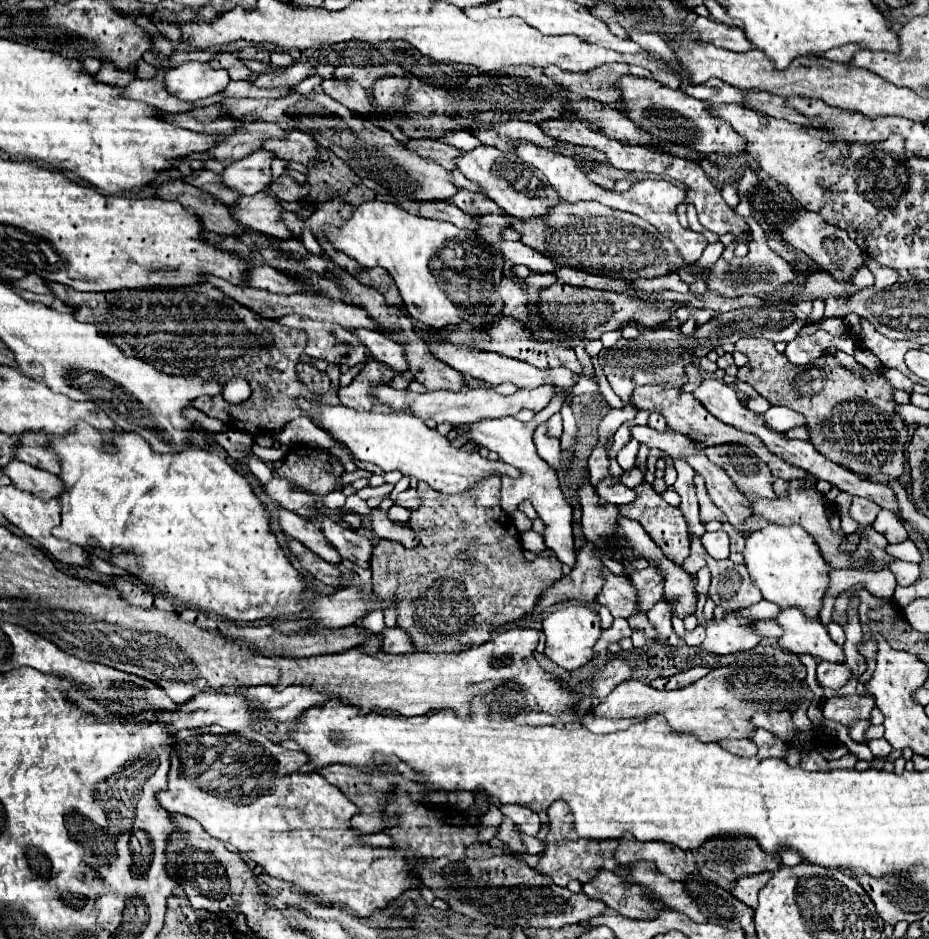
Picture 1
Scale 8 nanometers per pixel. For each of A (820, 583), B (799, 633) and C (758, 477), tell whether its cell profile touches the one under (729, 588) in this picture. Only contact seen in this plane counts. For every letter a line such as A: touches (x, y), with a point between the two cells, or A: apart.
A: touches (753, 582)
B: apart
C: apart

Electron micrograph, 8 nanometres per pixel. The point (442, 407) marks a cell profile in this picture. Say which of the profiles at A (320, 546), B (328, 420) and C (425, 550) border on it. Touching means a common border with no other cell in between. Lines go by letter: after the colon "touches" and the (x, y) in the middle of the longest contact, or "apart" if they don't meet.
A: apart
B: touches (412, 414)
C: apart

